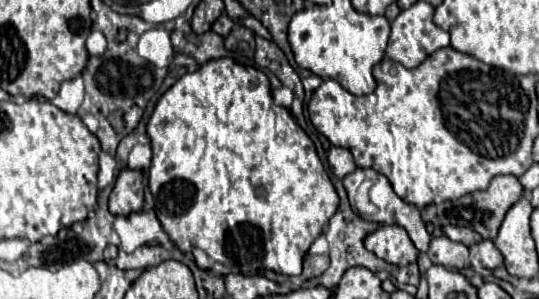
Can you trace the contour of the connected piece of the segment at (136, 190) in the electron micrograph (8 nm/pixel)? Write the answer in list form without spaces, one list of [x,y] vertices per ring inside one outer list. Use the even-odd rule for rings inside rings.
[[[125,168],[117,182],[115,188],[109,196],[109,212],[113,216],[129,216],[133,212],[143,210],[143,184],[141,184],[143,174],[137,170]]]

